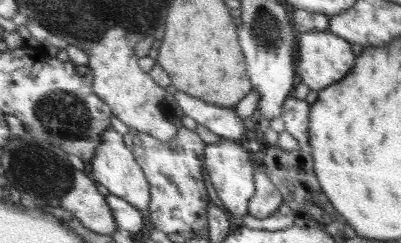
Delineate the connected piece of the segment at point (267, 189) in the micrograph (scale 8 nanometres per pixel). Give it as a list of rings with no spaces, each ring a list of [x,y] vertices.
[[[253,173],[253,181],[255,193],[248,203],[247,213],[258,219],[266,219],[282,205],[282,195],[264,173]]]

